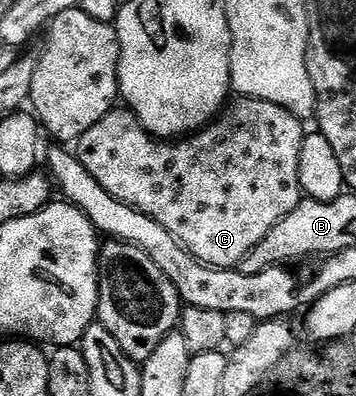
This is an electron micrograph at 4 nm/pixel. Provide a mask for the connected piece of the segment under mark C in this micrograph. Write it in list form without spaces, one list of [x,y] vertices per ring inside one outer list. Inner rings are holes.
[[[239,97],[232,100],[210,125],[204,125],[194,133],[178,139],[160,139],[151,136],[130,109],[116,107],[105,115],[105,119],[101,119],[101,123],[93,123],[93,127],[89,127],[85,135],[81,135],[73,152],[81,167],[85,167],[85,171],[89,171],[89,175],[93,175],[93,179],[97,179],[97,183],[101,183],[101,187],[105,187],[105,191],[113,195],[113,199],[149,215],[149,219],[157,219],[157,223],[161,223],[161,227],[165,227],[169,235],[176,237],[183,248],[189,250],[202,265],[211,265],[215,269],[234,269],[241,263],[241,259],[245,259],[245,255],[249,255],[249,251],[253,251],[253,247],[257,247],[257,243],[261,243],[261,239],[265,239],[265,235],[269,235],[269,231],[273,231],[273,227],[277,227],[277,223],[281,223],[281,219],[285,219],[285,215],[289,215],[289,211],[293,211],[293,207],[299,205],[303,197],[303,188],[299,182],[299,152],[305,136],[303,125],[300,118],[293,116],[289,110],[277,103]]]

